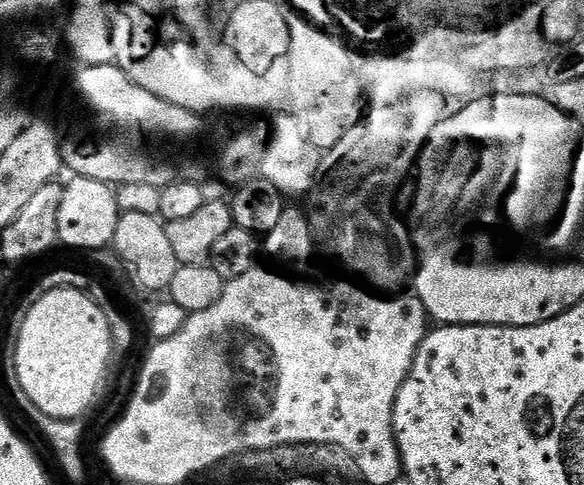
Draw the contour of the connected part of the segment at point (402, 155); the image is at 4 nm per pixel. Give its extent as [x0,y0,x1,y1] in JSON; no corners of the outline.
[310,89,449,294]

